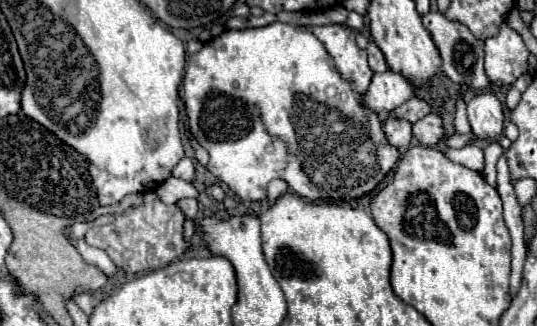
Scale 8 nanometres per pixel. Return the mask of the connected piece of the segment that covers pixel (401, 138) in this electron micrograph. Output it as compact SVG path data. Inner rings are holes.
M388 118L388 120L384 120L384 134L392 146L396 146L400 152L404 152L412 140L412 124L406 120Z

